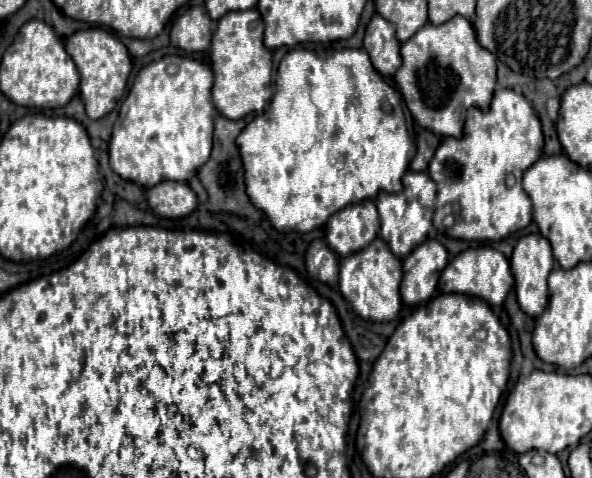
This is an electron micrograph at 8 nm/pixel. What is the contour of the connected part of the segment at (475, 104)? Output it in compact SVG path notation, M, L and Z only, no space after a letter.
M455 16L441 26L425 24L413 38L409 38L407 42L401 44L401 58L403 58L403 64L395 72L393 80L395 80L397 88L401 88L403 100L419 126L427 128L429 132L433 132L437 136L461 138L465 116L467 116L469 108L479 108L481 112L489 112L491 98L493 98L495 84L497 84L497 58L491 52L485 52L477 44L473 26L463 16Z

